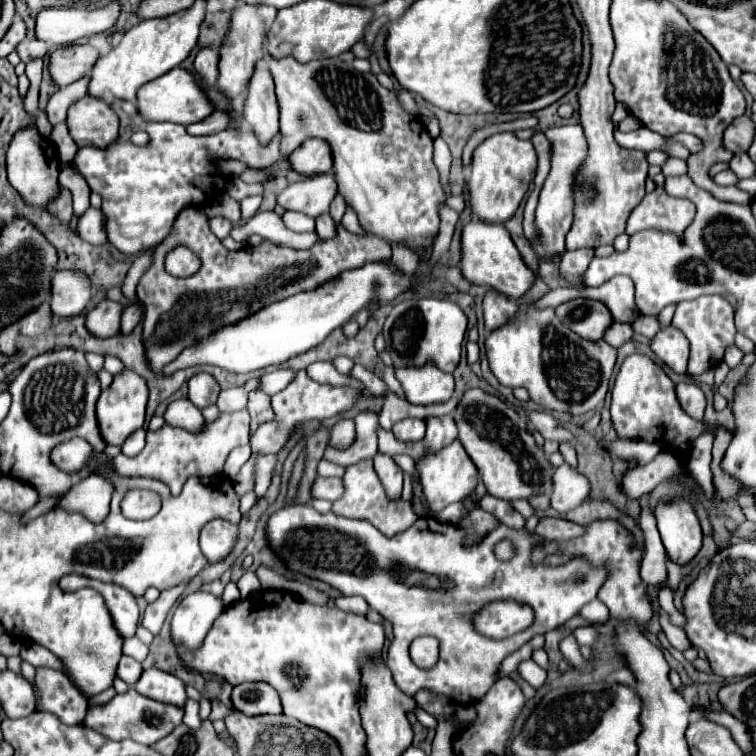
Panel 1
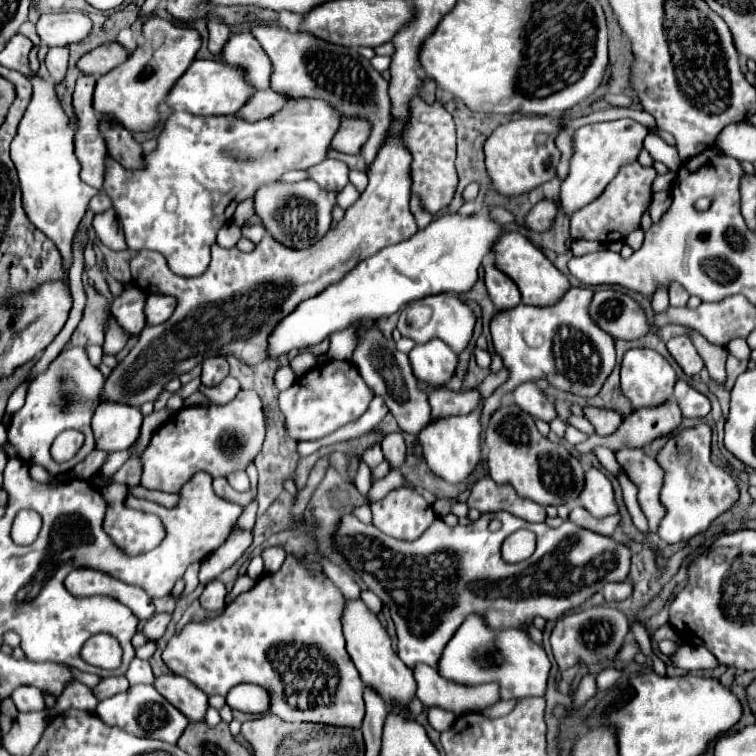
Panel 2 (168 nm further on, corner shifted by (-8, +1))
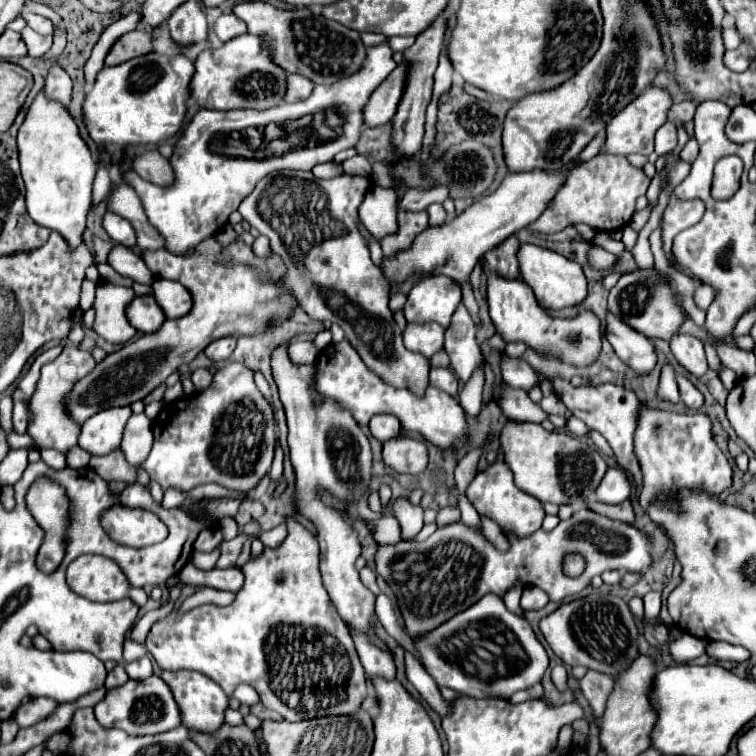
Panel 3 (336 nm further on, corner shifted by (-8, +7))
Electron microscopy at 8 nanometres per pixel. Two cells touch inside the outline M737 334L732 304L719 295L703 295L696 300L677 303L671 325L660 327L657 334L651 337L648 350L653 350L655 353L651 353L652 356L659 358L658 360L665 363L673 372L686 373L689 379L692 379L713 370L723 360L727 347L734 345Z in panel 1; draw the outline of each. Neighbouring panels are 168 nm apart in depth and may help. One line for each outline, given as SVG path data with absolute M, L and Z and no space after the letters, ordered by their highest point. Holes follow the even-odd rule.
M703 295L696 300L677 303L671 325L683 332L690 344L686 371L689 379L713 370L723 360L727 347L734 345L738 334L734 323L734 307L719 295Z
M672 325L660 327L657 334L653 335L650 341L651 344L648 347L648 350L651 349L655 352L651 353L653 357L659 358L658 360L665 363L670 370L673 370L673 372L678 374L686 373L690 355L690 344L683 332L679 331L678 328L675 328L675 326Z

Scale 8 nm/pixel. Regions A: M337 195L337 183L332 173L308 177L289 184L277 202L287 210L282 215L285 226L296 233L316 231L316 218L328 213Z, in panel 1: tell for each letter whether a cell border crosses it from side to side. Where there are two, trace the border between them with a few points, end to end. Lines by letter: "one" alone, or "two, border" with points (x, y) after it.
A: two, border (287, 211), (299, 211), (315, 219)

